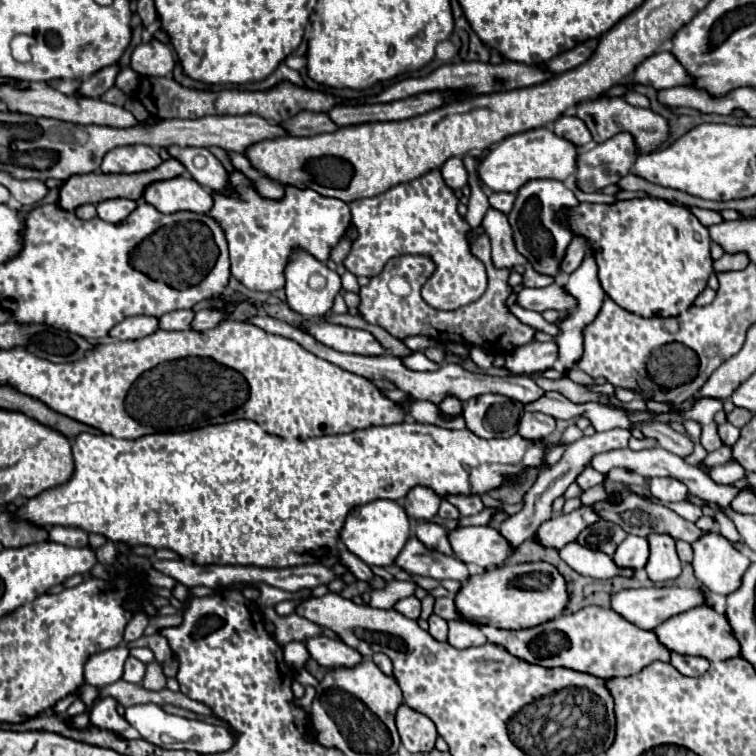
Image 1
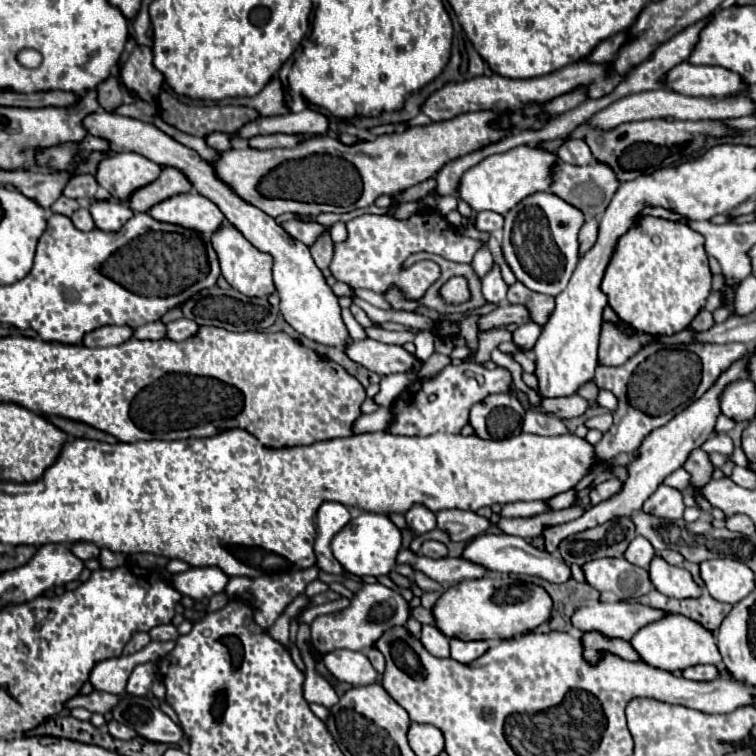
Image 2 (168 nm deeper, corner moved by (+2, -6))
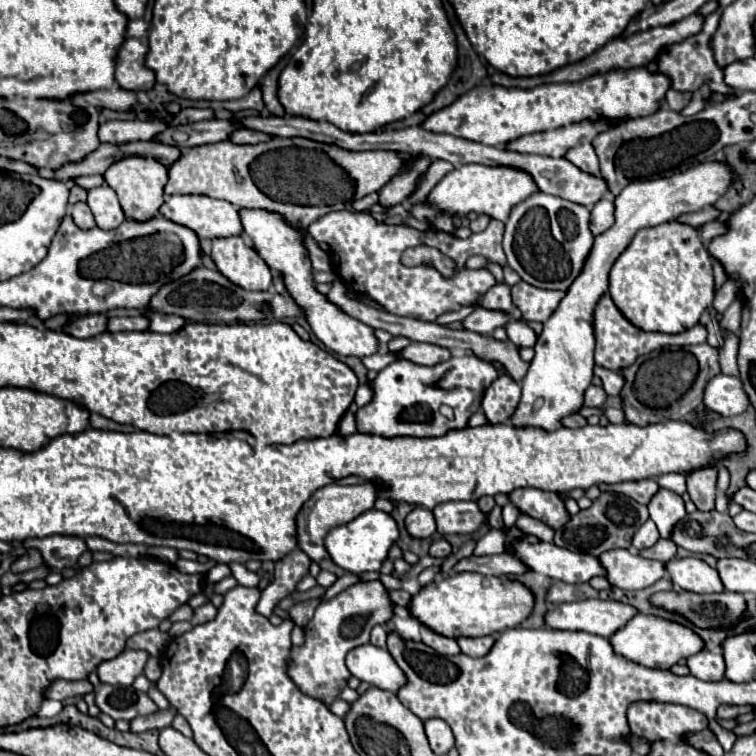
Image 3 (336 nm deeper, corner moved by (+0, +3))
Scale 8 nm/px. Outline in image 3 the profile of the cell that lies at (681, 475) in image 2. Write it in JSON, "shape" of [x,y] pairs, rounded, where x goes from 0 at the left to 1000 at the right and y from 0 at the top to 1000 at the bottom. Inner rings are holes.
{"shape":[[[878,627],[868,635],[876,646],[884,646],[886,651],[894,651],[897,656],[902,656],[907,651],[907,632],[899,627]]]}

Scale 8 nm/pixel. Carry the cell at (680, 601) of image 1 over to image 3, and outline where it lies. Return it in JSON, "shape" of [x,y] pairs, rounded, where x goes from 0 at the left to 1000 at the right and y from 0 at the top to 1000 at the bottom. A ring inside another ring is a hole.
{"shape":[[[770,794],[754,799],[728,799],[720,823],[733,833],[765,833],[807,844],[836,815],[841,815],[841,807],[823,796]]]}

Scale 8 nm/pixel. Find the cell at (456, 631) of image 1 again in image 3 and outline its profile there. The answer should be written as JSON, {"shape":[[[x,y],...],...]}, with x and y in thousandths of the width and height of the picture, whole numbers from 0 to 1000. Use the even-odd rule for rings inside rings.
{"shape":[[[638,841],[638,844],[606,844],[606,854],[611,857],[614,865],[619,868],[643,868],[653,852],[651,841]]]}

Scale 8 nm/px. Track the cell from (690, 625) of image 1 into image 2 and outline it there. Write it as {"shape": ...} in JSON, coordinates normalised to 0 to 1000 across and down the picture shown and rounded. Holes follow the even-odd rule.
{"shape":[[[881,813],[873,821],[849,829],[833,845],[833,851],[847,864],[852,877],[878,888],[894,888],[926,877],[955,880],[955,866],[950,864],[944,837],[939,837],[931,827],[923,827],[923,821],[913,821],[913,816],[902,816],[902,813]]]}

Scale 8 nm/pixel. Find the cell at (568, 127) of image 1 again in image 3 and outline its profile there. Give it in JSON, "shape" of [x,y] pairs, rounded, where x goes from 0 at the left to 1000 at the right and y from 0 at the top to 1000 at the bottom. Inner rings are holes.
{"shape":[[[772,190],[772,193],[757,196],[757,198],[749,204],[749,209],[751,209],[759,220],[765,220],[767,225],[772,225],[772,228],[778,228],[778,230],[786,230],[786,233],[794,230],[791,206],[788,206],[783,190]]]}

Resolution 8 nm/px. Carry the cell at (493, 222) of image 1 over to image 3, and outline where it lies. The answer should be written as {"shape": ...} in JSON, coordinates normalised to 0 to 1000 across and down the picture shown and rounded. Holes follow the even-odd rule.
{"shape":[[[656,376],[651,378],[640,397],[638,397],[638,407],[643,410],[659,410],[659,413],[669,413],[675,415],[677,413],[677,394],[675,394],[675,381],[669,376]]]}

